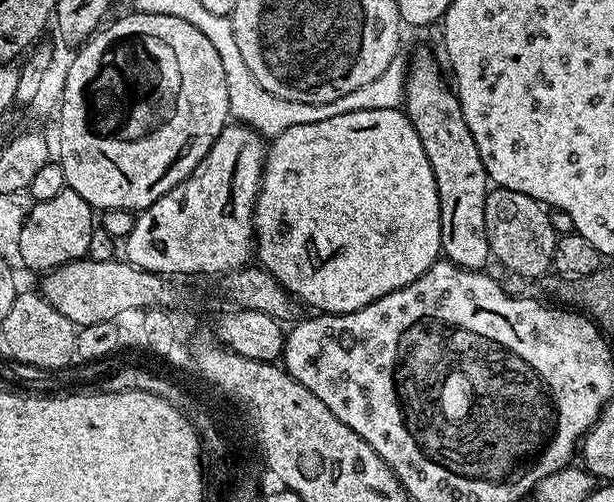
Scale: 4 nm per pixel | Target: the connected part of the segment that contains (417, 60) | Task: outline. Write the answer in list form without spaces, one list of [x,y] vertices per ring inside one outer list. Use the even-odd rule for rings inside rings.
[[[418,48],[408,56],[404,111],[416,134],[420,134],[420,143],[424,146],[424,154],[428,154],[436,178],[442,256],[457,268],[485,269],[492,257],[486,229],[488,177],[484,162],[480,162],[476,138],[472,138],[472,130],[468,130],[468,122],[464,122],[464,110],[457,91],[448,83],[447,77],[446,80],[442,77],[433,54],[426,48]]]

